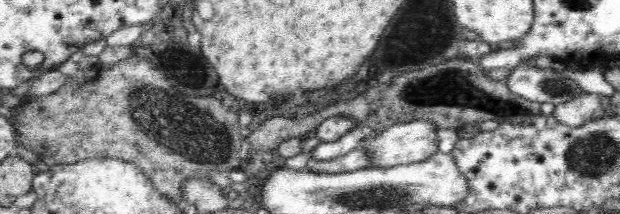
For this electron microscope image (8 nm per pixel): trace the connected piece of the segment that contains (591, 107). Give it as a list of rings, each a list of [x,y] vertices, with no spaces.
[[[582,93],[555,105],[552,116],[570,127],[582,126],[604,117],[604,106],[596,93]]]

